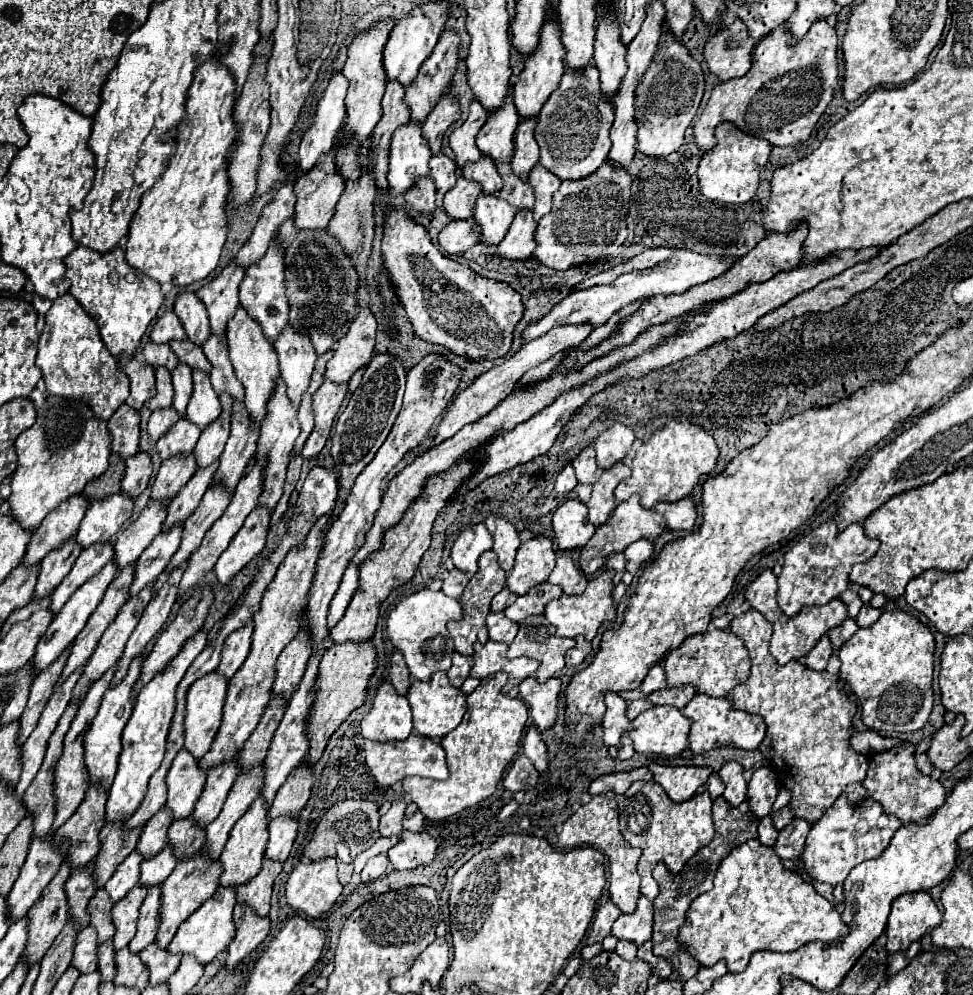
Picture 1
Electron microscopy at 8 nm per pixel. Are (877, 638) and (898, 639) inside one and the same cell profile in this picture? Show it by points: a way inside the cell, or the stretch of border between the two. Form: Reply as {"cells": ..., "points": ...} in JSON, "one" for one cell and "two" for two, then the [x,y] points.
{"cells":"one","points":[[887,636]]}

